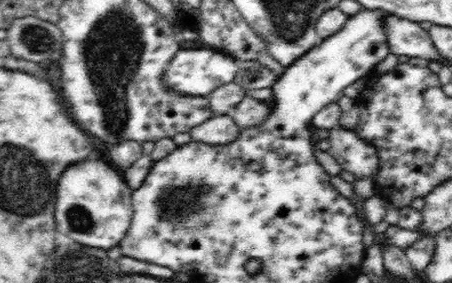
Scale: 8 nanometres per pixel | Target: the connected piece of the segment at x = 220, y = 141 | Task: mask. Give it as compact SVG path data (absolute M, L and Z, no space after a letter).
M214 114L197 127L193 126L189 132L195 141L205 141L209 145L225 145L237 137L239 129L232 116Z

